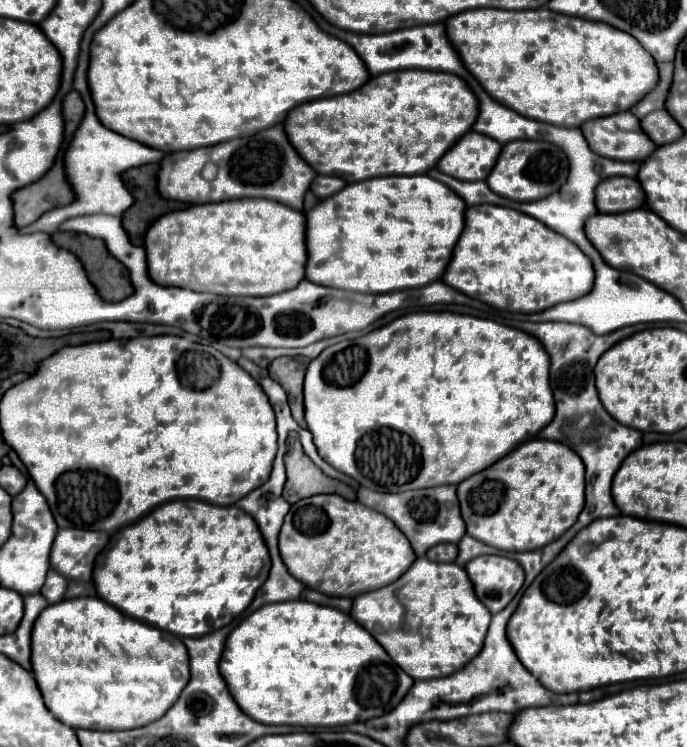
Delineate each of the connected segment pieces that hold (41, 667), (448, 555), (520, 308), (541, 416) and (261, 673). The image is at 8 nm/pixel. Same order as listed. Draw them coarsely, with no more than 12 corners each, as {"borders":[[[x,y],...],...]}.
{"borders":[[[97,595],[37,617],[31,667],[73,729],[167,713],[189,681],[177,635]],[[439,543],[425,553],[431,561],[451,563],[457,557],[455,543]],[[465,211],[443,273],[495,309],[587,295],[591,261],[531,215]],[[409,313],[309,363],[319,455],[451,483],[555,415],[535,337]],[[269,603],[219,669],[265,725],[393,711],[413,679],[351,615]]]}

